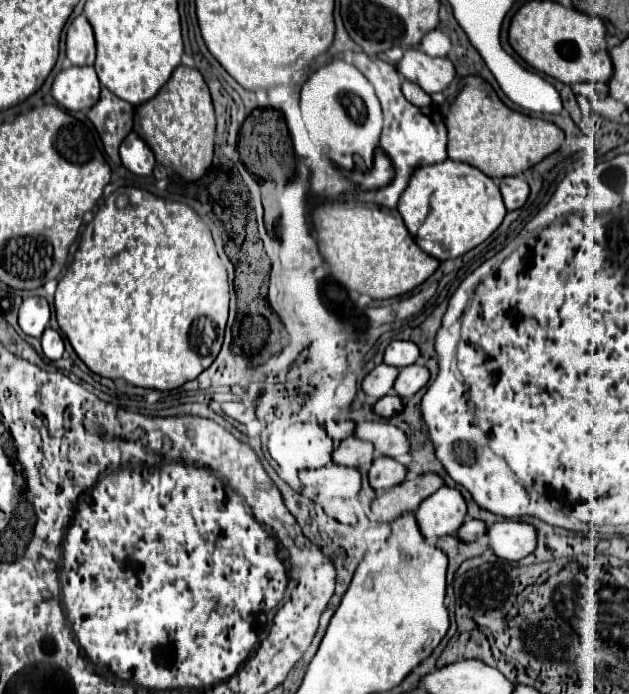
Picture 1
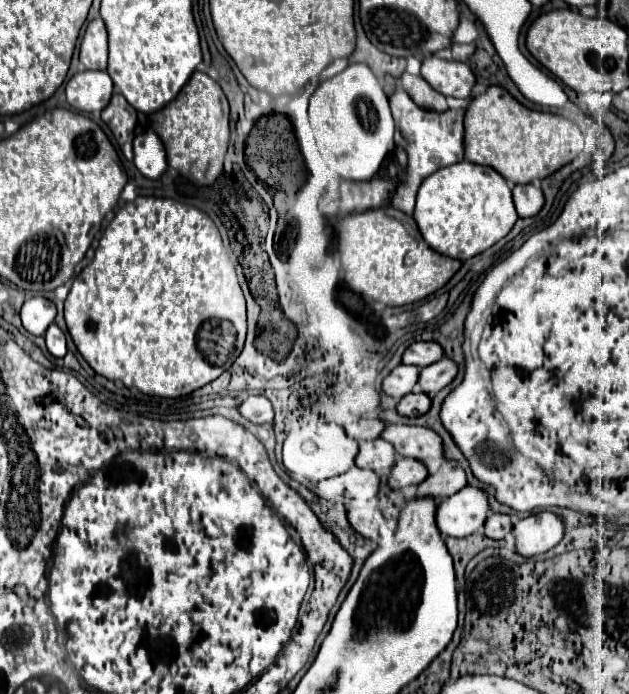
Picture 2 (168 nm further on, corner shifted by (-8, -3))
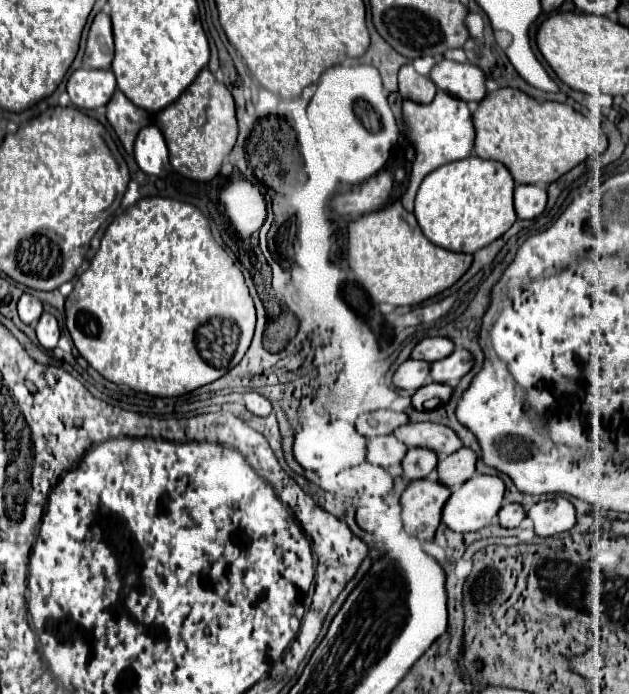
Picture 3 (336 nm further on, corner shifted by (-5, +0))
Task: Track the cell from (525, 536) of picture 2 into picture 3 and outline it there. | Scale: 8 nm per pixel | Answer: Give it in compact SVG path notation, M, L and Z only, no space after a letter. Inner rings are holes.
M551 498L537 502L527 518L533 522L533 530L537 536L547 538L561 532L567 532L575 526L575 508L567 498Z

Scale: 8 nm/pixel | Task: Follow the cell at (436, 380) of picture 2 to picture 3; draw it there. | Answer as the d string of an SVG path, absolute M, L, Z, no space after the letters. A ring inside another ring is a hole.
M455 348L453 354L431 364L429 378L445 386L457 386L457 382L471 370L471 366L473 366L471 354L465 348Z

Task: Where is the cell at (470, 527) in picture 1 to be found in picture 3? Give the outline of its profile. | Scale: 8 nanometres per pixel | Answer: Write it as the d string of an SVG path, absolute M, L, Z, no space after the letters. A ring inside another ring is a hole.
M503 504L499 514L497 514L497 522L503 528L517 528L525 518L525 510L521 504Z

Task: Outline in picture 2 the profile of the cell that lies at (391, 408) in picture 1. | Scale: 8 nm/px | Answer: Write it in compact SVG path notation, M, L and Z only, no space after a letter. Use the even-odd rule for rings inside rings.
M410 393L400 399L398 413L406 417L420 417L430 409L430 397L426 393Z

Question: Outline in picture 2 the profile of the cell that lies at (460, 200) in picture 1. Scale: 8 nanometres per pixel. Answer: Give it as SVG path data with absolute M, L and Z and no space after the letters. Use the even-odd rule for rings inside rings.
M460 161L452 167L438 169L424 179L418 191L414 219L424 241L434 251L466 261L506 237L514 227L518 213L512 203L512 191L498 171Z

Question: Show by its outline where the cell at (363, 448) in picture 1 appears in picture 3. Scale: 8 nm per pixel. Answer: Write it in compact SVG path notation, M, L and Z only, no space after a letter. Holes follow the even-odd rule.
M389 434L389 436L375 436L375 438L367 440L365 460L369 464L387 468L387 466L393 466L393 464L401 464L405 452L407 452L407 446L401 444L393 434Z

